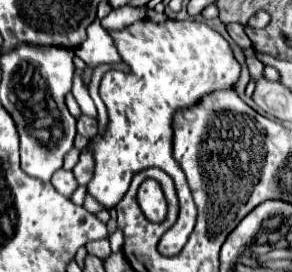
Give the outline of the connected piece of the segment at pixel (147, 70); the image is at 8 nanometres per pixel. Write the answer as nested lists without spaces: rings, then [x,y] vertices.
[[[168,17],[162,23],[154,23],[152,19],[140,19],[122,31],[108,31],[108,35],[130,71],[110,69],[100,81],[100,97],[108,107],[110,127],[96,143],[96,169],[88,191],[106,209],[112,209],[128,191],[134,173],[148,167],[166,171],[176,185],[180,215],[162,235],[158,251],[162,255],[176,255],[195,227],[197,208],[186,175],[172,153],[172,117],[176,111],[200,103],[212,91],[234,89],[240,77],[240,63],[234,59],[230,43],[200,21]]]

